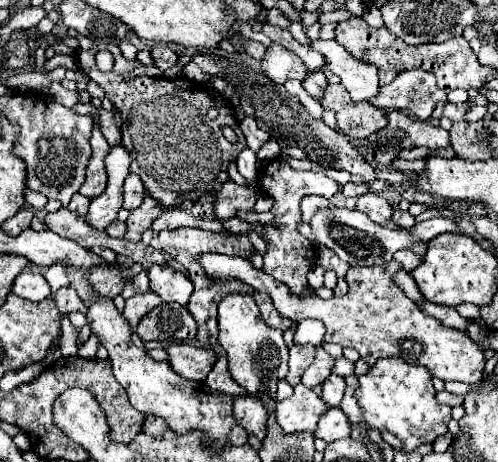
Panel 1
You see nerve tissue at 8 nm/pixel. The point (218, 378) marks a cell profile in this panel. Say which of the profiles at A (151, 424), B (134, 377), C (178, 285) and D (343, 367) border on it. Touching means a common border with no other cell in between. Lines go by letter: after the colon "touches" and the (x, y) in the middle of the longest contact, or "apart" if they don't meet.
A: apart
B: touches (217, 390)
C: apart
D: apart

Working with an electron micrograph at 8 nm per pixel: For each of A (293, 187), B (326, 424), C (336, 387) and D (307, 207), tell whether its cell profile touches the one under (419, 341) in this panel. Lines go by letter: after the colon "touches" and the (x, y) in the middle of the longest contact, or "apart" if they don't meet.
A: touches (280, 281)
B: apart
C: apart
D: apart

